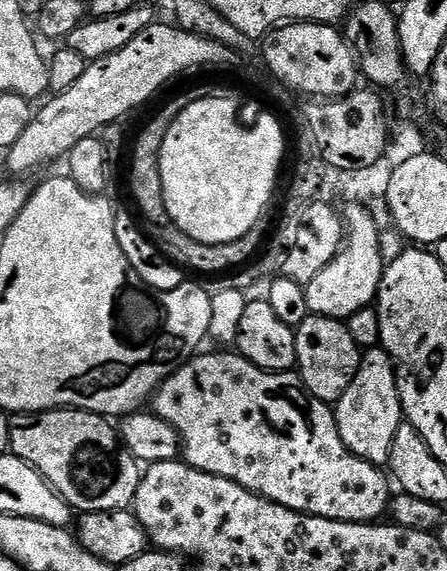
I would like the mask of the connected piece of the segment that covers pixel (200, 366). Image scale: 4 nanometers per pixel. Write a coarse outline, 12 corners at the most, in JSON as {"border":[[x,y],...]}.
{"border":[[203,352],[153,413],[190,466],[368,524],[388,475],[298,373]]}

